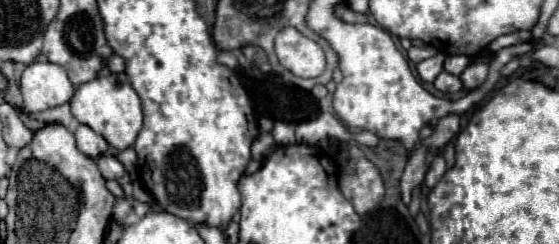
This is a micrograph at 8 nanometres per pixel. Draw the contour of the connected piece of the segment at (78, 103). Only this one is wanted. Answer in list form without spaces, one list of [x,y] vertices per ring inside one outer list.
[[[125,73],[117,75],[107,75],[107,77],[97,77],[93,81],[87,81],[85,85],[79,85],[71,99],[71,113],[73,117],[91,127],[95,133],[103,135],[107,143],[119,151],[131,147],[143,127],[143,111],[141,111],[141,101],[131,83],[127,81]]]

